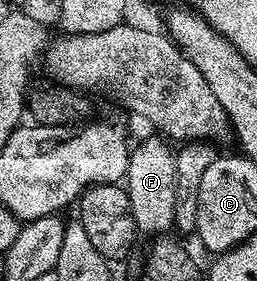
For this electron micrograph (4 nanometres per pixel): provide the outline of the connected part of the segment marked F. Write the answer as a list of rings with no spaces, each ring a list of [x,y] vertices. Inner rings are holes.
[[[161,136],[148,137],[133,146],[126,170],[124,186],[132,206],[132,217],[139,234],[153,237],[171,232],[175,219],[176,163],[175,150]],[[162,138],[162,139],[160,139]]]

